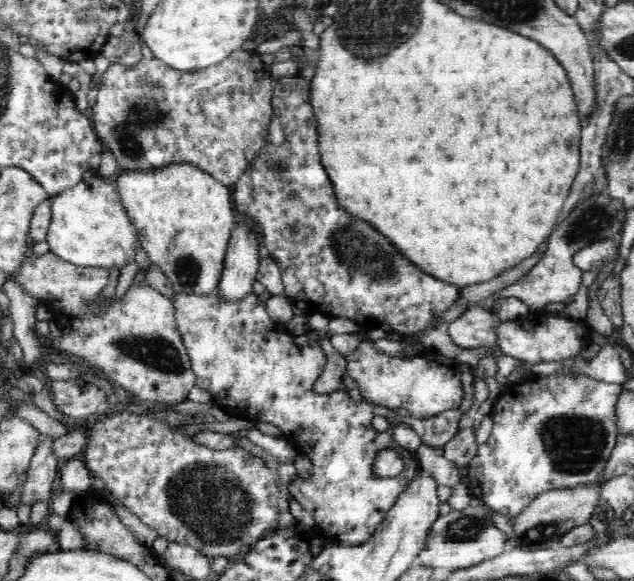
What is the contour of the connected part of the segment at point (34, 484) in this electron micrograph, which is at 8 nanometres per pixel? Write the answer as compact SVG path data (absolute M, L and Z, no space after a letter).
M50 437L42 439L36 449L36 455L32 457L28 479L24 483L24 495L22 495L24 505L30 505L30 507L36 503L50 505L54 499L52 485L58 475L58 461L52 455L52 445L54 441Z

